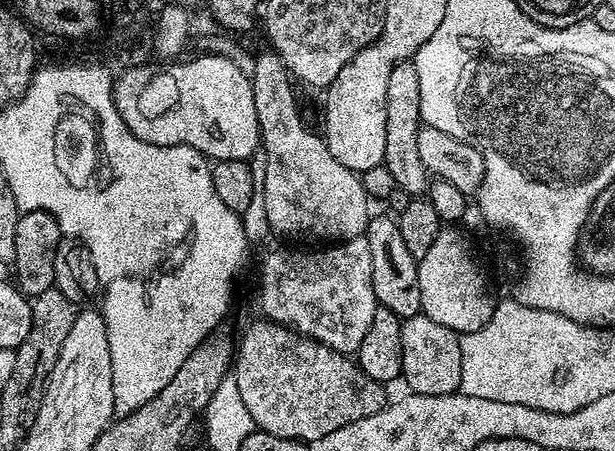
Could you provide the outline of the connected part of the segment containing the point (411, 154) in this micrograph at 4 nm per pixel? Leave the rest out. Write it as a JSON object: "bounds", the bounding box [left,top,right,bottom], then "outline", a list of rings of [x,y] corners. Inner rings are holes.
{"bounds":[384,62,429,197],"outline":[[[411,62],[396,63],[388,77],[387,84],[387,137],[384,145],[384,163],[393,174],[396,187],[409,194],[410,197],[422,197],[428,191],[429,173],[420,159],[418,132],[422,125],[421,105],[419,104],[419,78]]]}

